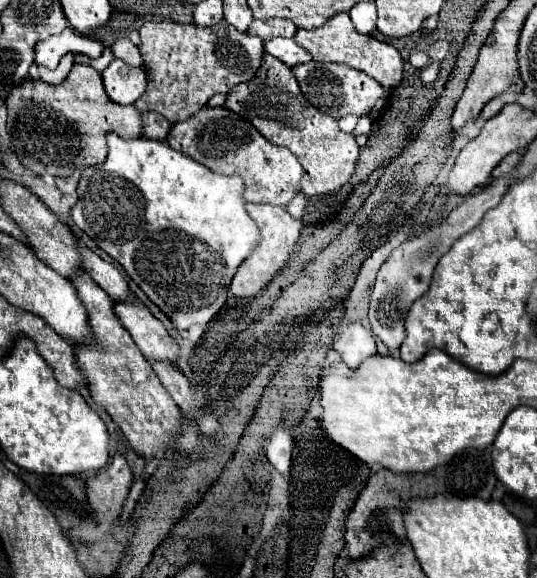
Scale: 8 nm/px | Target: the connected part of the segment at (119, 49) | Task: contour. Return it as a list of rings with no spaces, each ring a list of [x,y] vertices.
[[[120,37],[111,46],[114,57],[125,61],[127,65],[133,65],[133,67],[141,67],[143,65],[143,57],[139,53],[139,49],[131,43],[127,37]]]

